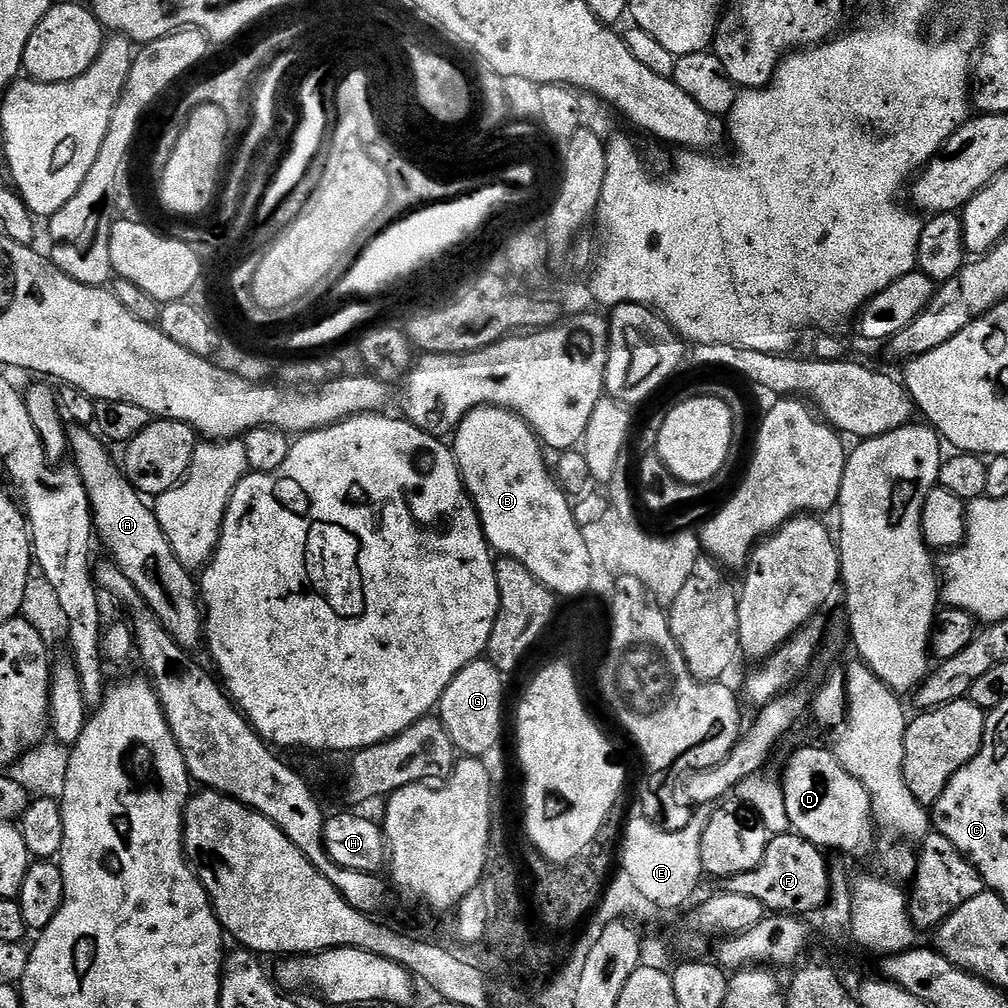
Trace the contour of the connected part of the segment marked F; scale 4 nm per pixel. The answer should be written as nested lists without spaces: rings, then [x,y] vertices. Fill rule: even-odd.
[[[793,831],[773,835],[768,841],[762,862],[754,866],[754,870],[746,870],[746,874],[731,877],[727,881],[726,891],[755,898],[764,904],[769,913],[804,918],[807,912],[819,913],[828,901],[828,860],[821,849]]]

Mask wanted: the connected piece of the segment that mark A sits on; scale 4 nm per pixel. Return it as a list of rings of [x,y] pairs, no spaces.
[[[73,427],[68,434],[71,459],[80,471],[86,486],[88,501],[92,507],[92,522],[97,537],[104,539],[112,551],[111,559],[134,582],[138,594],[154,610],[165,630],[182,647],[195,650],[204,640],[204,618],[202,601],[198,595],[198,584],[193,573],[178,562],[155,511],[146,505],[145,497],[124,475],[121,465],[112,461],[109,445],[95,431]]]

